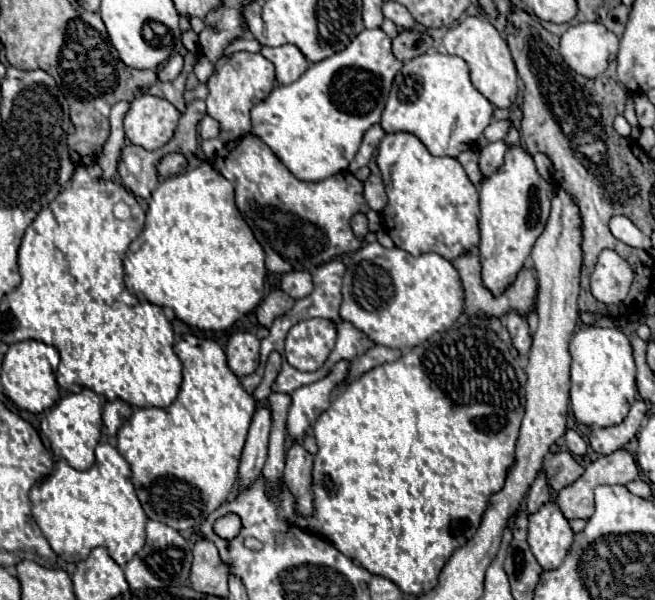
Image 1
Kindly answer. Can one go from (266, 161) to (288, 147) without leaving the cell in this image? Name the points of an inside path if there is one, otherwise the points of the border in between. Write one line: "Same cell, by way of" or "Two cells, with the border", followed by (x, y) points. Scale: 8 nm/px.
Two cells, with the border (250, 134), (258, 137), (265, 145), (268, 145), (269, 149), (281, 160), (281, 163), (301, 181), (323, 181), (323, 179), (336, 174)

